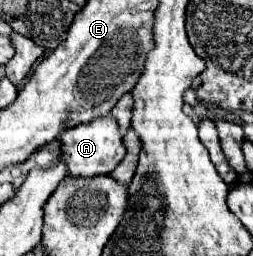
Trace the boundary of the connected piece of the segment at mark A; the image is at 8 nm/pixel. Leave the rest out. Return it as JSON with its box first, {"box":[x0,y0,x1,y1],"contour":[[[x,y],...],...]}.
{"box":[61,116,125,176],"contour":[[[101,116],[91,120],[89,124],[79,124],[75,128],[67,128],[61,132],[61,150],[65,152],[65,162],[69,164],[71,176],[97,176],[109,174],[125,156],[125,144],[121,138],[119,124],[113,116]]]}

